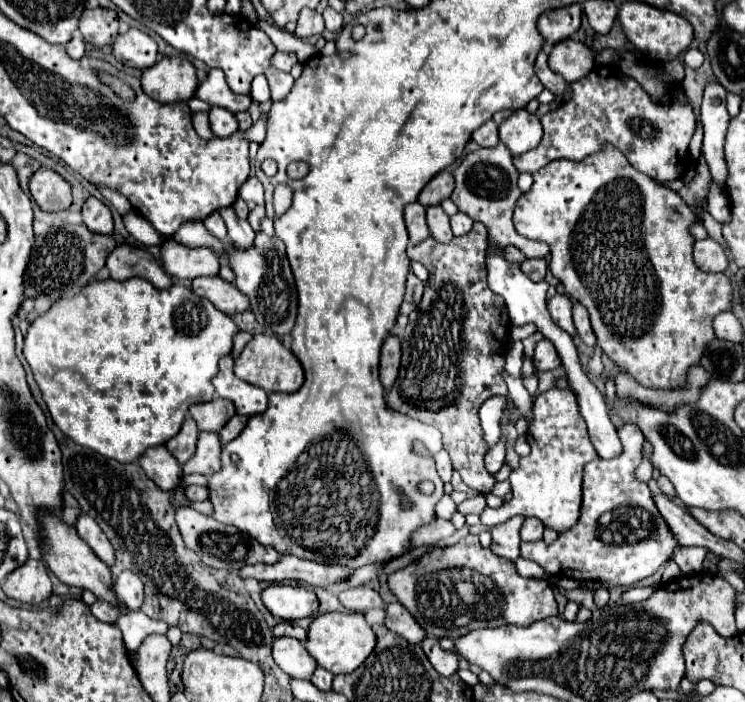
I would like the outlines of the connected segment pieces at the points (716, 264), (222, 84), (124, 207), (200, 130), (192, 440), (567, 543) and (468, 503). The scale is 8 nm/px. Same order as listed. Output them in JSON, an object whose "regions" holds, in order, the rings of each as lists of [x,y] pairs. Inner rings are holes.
{"regions":[[[[709,237],[693,243],[693,261],[705,273],[723,273],[727,269],[725,249]]],[[[211,69],[207,79],[203,83],[197,85],[195,89],[195,97],[209,103],[211,107],[223,107],[229,109],[231,113],[239,113],[239,111],[247,111],[247,107],[251,105],[251,97],[245,95],[235,95],[221,69]]],[[[97,185],[97,189],[101,191],[101,195],[103,195],[121,215],[131,209],[131,203],[129,203],[127,197],[123,197],[121,193],[117,193],[117,191],[113,191],[113,189],[107,189],[107,187],[103,187],[103,185]]],[[[199,111],[199,113],[193,113],[191,115],[191,123],[195,127],[195,133],[203,139],[211,139],[213,133],[209,129],[209,119],[207,119],[207,113],[205,111]]],[[[187,415],[185,417],[185,423],[181,427],[181,431],[169,439],[165,443],[165,447],[171,451],[171,455],[183,465],[193,453],[195,453],[195,445],[197,445],[197,435],[199,435],[199,429],[195,425],[195,421]]],[[[635,425],[619,427],[623,453],[615,459],[595,459],[583,469],[583,501],[575,527],[561,533],[555,543],[521,543],[521,557],[539,563],[547,573],[571,577],[575,581],[603,581],[609,587],[631,587],[653,575],[665,559],[671,559],[677,541],[657,511],[647,483],[635,477],[635,467],[643,459],[643,433]],[[597,535],[615,535],[619,543],[605,543]]],[[[475,495],[475,497],[471,497],[471,499],[465,499],[457,509],[459,509],[463,515],[469,515],[469,513],[479,515],[485,507],[487,507],[485,495]]]]}

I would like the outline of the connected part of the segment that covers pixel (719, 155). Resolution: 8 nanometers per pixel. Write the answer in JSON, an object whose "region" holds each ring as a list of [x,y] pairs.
{"region":[[[717,81],[707,83],[701,103],[701,123],[703,123],[703,155],[709,163],[711,177],[725,191],[727,167],[723,157],[723,143],[729,125],[729,113],[725,109],[727,91]]]}

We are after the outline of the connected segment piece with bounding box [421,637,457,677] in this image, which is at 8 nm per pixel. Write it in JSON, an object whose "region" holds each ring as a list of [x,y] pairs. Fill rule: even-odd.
{"region":[[[425,637],[421,641],[421,647],[427,653],[427,659],[431,661],[437,673],[445,677],[457,673],[457,655],[453,651],[443,651],[439,641],[435,641],[435,637]]]}

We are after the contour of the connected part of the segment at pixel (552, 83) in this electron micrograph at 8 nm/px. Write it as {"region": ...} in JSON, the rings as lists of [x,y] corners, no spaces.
{"region":[[[543,51],[537,55],[535,73],[537,73],[539,81],[541,81],[549,91],[553,91],[555,97],[565,97],[565,95],[567,95],[567,81],[565,81],[561,75],[557,75],[557,73],[553,73],[553,71],[549,69],[549,65],[547,65],[547,53],[543,53]]]}

